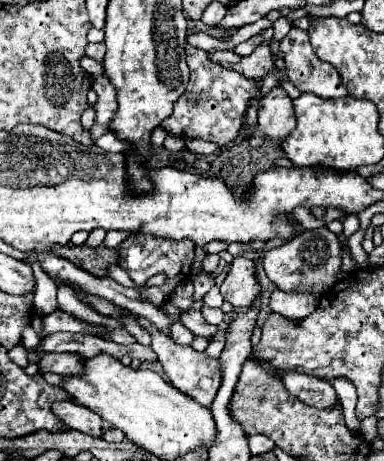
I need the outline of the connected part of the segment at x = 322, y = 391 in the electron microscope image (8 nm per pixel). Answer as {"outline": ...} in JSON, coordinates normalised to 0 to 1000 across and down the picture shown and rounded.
{"outline":[[[740,805],[734,831],[745,835],[755,857],[766,857],[781,870],[792,870],[813,883],[828,883],[828,887],[865,883],[880,866],[875,848],[865,844],[865,835],[854,826],[823,822],[813,813],[792,813],[776,805]]]}

